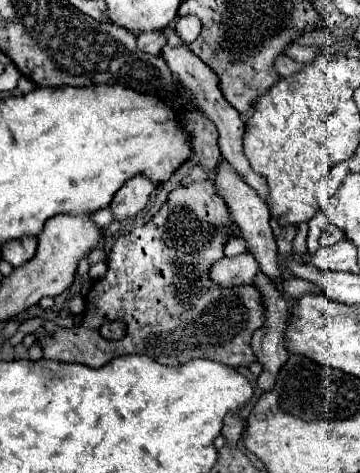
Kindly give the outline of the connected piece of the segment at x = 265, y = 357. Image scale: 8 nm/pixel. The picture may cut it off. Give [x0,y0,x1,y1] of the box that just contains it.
[252,272,288,392]

